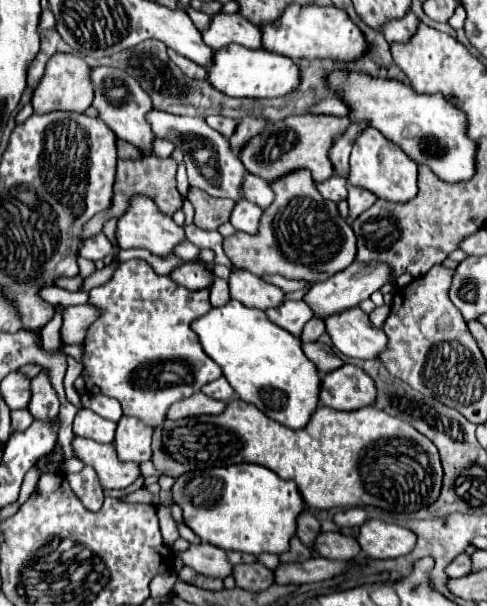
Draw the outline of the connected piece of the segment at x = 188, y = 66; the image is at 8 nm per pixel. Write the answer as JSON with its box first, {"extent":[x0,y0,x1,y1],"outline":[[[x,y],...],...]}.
{"extent":[168,49,206,81],"outline":[[[168,49],[168,55],[170,55],[170,59],[172,59],[190,79],[198,79],[198,81],[206,79],[206,69],[204,69],[204,67],[200,67],[200,65],[196,65],[194,61],[190,61],[190,59],[178,55],[176,51],[170,51],[170,49]]]}

